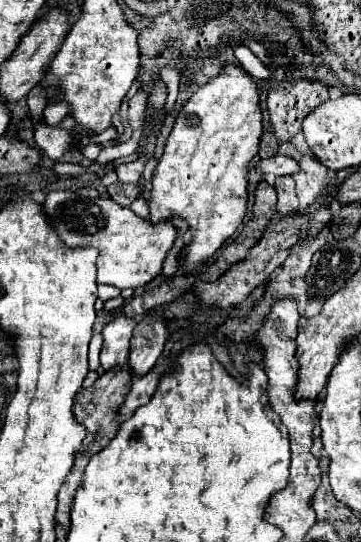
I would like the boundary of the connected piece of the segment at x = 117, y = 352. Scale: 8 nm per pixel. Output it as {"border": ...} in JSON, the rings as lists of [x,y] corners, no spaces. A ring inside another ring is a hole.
{"border":[[[115,318],[103,328],[101,366],[105,370],[111,370],[113,366],[127,364],[129,340],[131,340],[135,326],[137,326],[135,318]]]}

